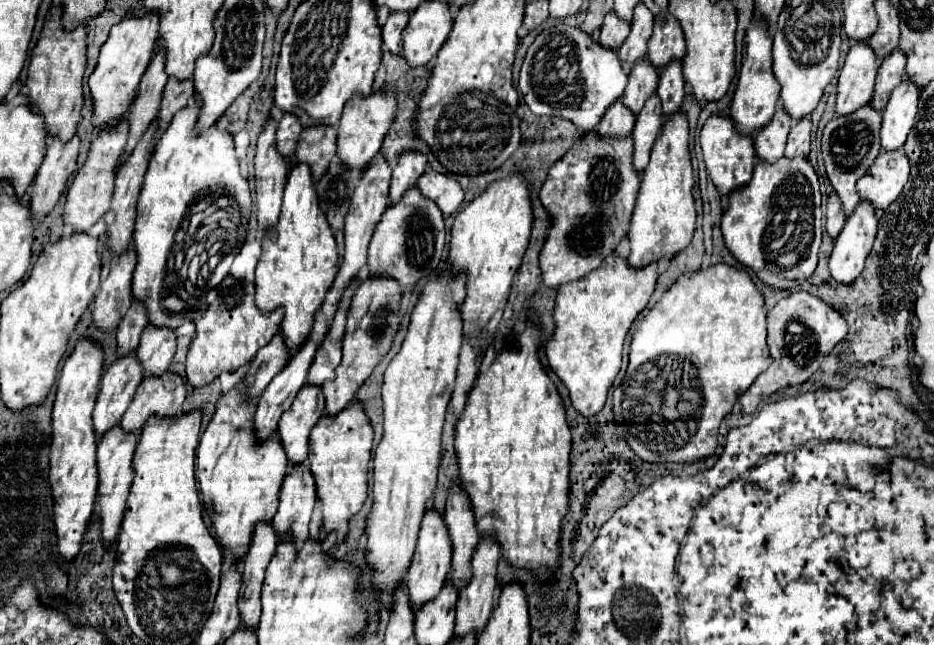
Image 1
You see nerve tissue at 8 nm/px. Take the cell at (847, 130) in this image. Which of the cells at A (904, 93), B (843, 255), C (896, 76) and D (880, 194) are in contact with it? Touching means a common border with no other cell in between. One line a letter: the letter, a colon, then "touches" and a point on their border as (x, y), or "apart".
A: touches (879, 132)
B: touches (854, 209)
C: touches (875, 108)
D: touches (864, 174)

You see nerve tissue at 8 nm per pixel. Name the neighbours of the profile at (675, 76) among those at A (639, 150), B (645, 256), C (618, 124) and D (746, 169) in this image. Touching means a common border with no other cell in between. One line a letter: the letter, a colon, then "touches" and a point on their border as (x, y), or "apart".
A: touches (661, 105)
B: touches (672, 115)
C: apart
D: apart

